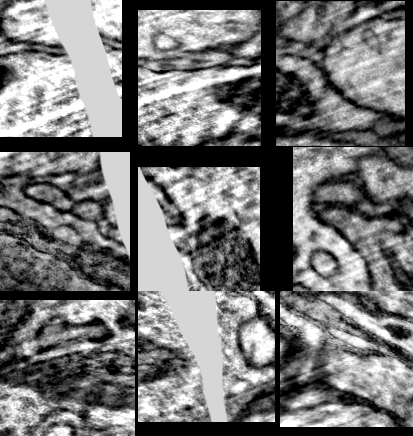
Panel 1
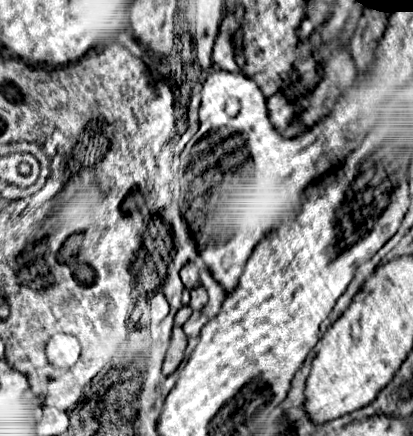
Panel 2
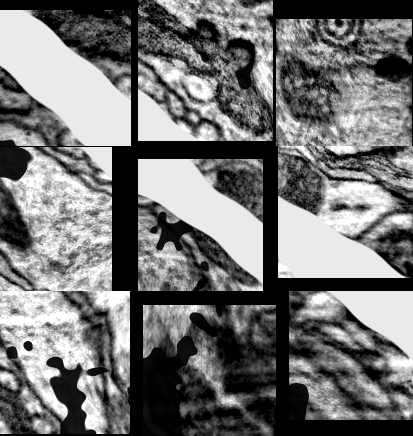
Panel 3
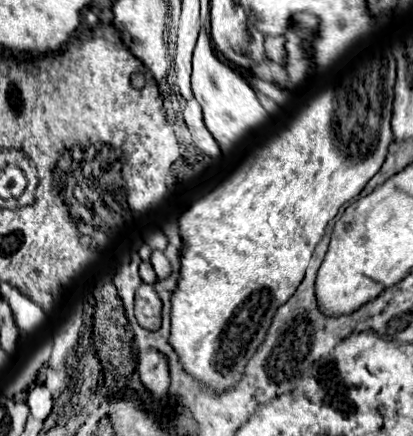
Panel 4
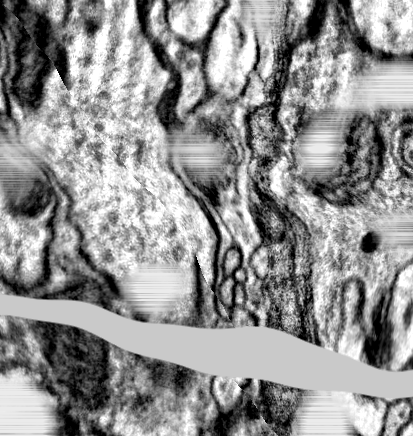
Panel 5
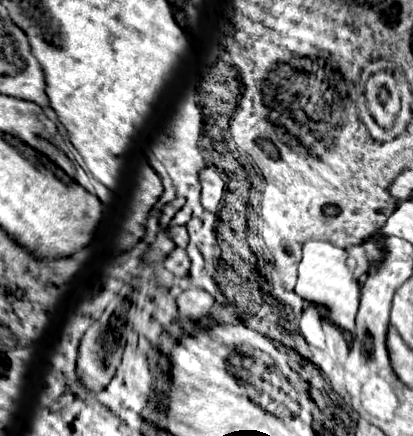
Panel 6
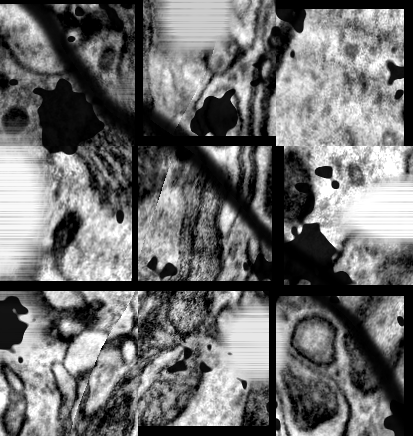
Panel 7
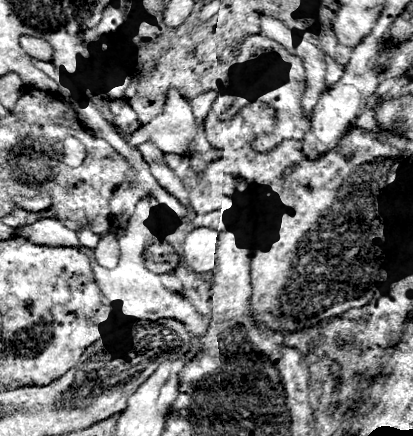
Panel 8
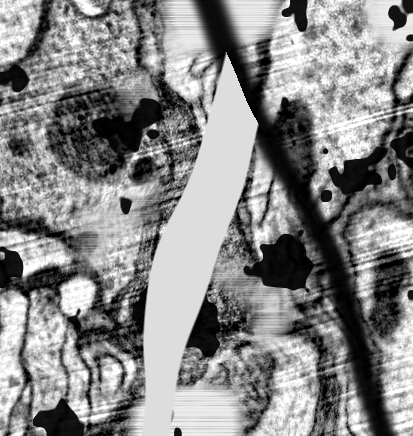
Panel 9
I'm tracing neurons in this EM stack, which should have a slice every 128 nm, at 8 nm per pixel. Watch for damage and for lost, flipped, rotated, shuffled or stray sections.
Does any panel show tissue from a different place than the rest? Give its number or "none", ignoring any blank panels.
8

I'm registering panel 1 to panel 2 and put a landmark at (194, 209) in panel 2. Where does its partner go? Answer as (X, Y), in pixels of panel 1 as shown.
(202, 262)

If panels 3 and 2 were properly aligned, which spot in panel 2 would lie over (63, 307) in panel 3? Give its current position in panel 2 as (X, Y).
(340, 314)

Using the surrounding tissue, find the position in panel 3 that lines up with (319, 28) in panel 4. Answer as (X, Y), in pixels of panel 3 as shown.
(365, 360)

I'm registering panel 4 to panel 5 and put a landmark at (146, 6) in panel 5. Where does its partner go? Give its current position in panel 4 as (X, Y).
(294, 35)

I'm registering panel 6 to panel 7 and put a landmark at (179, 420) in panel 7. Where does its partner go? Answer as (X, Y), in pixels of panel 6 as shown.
(240, 396)

